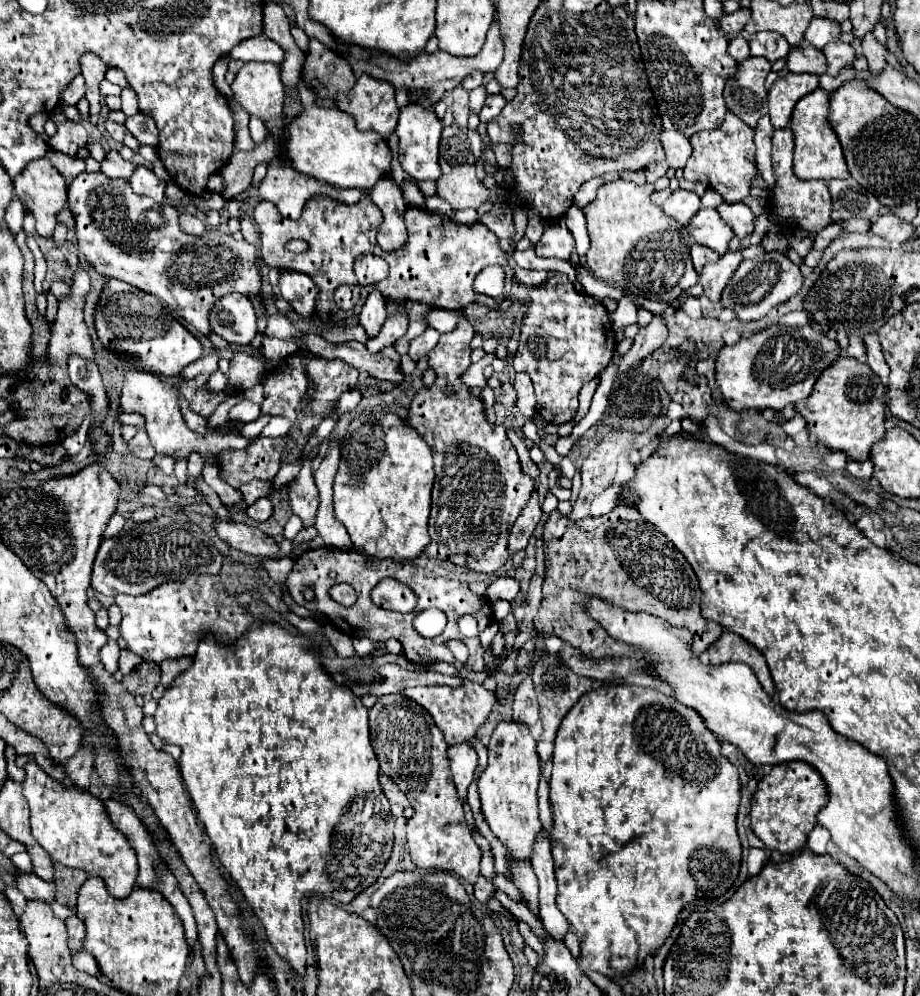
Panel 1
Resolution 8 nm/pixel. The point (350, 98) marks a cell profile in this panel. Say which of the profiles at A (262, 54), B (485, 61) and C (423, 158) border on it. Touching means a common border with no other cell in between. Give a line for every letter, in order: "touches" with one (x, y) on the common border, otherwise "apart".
A: apart
B: touches (386, 82)
C: touches (397, 119)

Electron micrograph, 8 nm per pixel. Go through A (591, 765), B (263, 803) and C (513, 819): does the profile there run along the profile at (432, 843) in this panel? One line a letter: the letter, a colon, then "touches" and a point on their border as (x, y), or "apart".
A: apart
B: touches (370, 741)
C: apart

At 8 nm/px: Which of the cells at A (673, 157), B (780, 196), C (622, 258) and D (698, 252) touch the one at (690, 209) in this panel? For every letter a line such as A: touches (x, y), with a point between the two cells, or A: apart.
A: apart
B: apart
C: touches (671, 217)
D: apart

